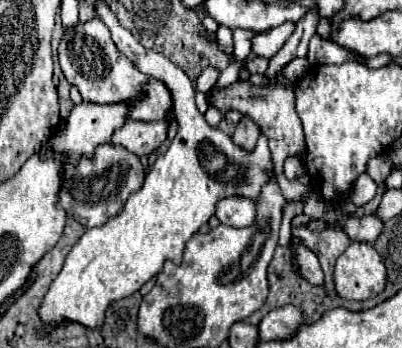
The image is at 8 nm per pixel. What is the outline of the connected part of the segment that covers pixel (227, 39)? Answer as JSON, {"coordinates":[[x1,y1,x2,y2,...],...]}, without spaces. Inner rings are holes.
{"coordinates":[[219,26,215,38,217,38,217,44,219,44,221,50,225,50,225,52,231,52,233,50,233,32,229,28]]}

